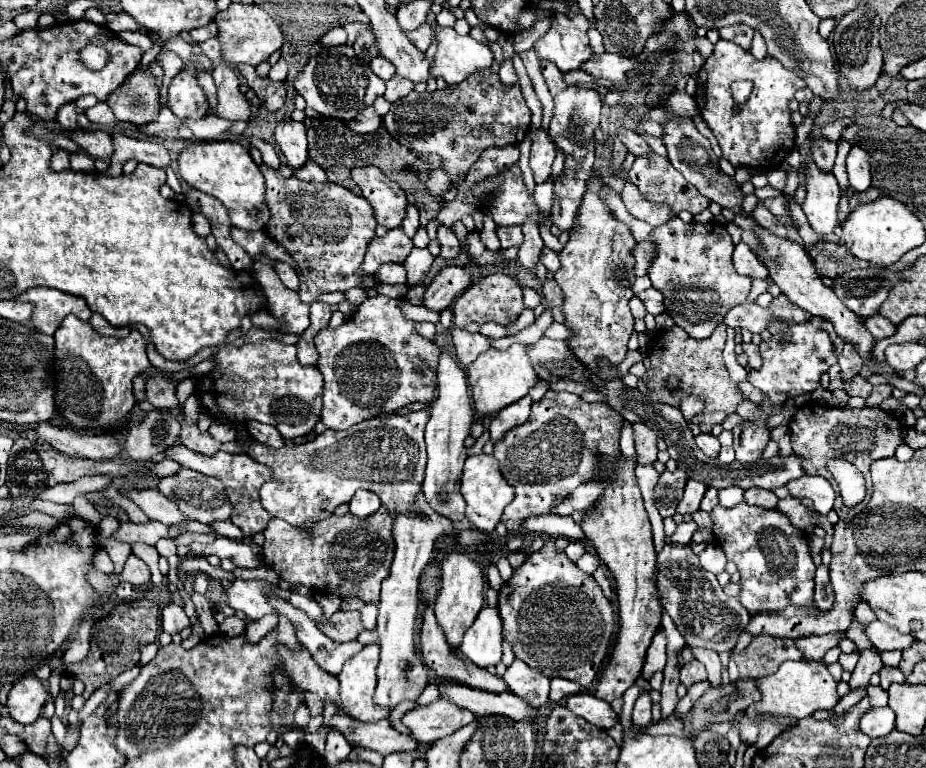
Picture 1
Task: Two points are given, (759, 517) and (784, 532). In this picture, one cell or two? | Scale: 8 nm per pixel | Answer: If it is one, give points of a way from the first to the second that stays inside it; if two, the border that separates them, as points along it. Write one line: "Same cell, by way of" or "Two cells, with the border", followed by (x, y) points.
Same cell, by way of (774, 521)

